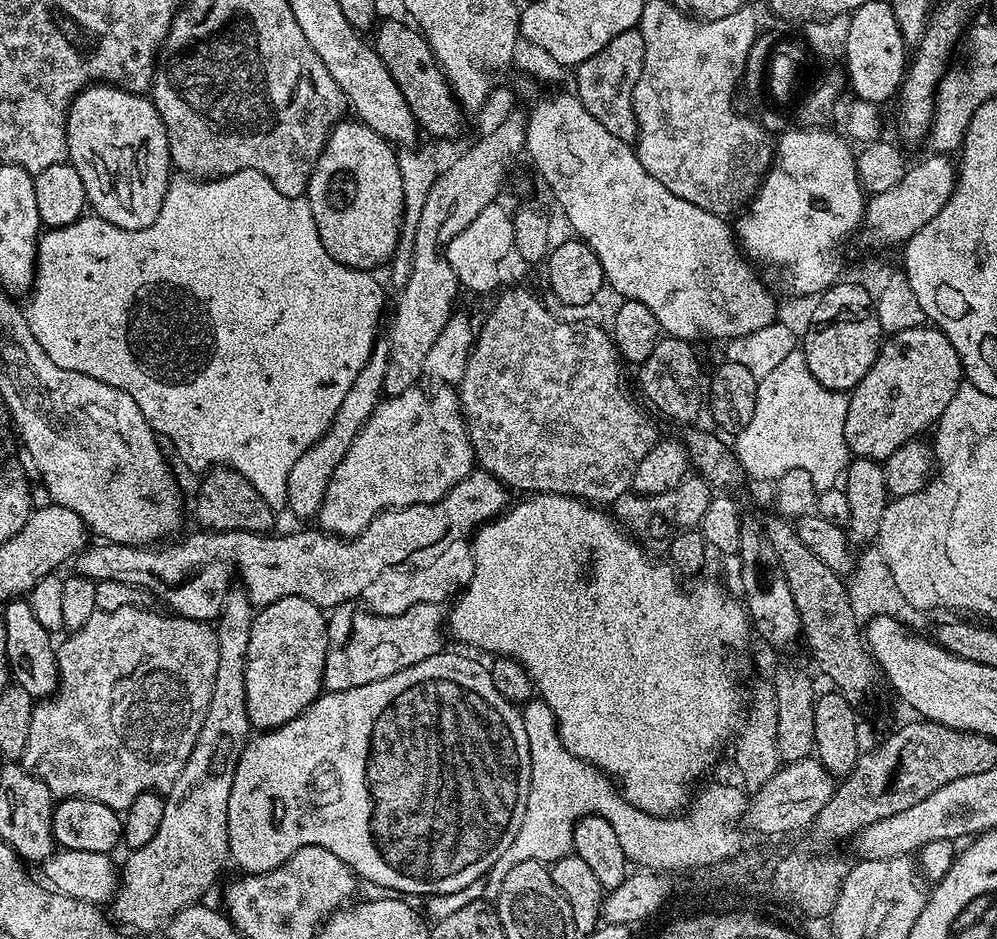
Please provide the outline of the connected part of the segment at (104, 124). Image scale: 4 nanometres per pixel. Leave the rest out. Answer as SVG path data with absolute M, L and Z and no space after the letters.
M93 83L68 108L66 138L68 160L82 178L95 215L126 230L142 230L158 218L168 193L172 159L166 126L147 95Z

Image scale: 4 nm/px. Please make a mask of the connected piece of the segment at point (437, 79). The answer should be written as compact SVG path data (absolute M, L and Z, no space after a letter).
M382 20L375 25L377 28L374 47L386 70L390 70L394 82L398 82L398 90L402 90L402 98L406 98L406 106L410 106L417 125L423 131L425 128L429 132L427 135L432 138L456 138L464 124L466 112L452 93L452 88L445 80L444 72L436 60L436 55L430 50L426 38L420 33L420 29L411 23Z

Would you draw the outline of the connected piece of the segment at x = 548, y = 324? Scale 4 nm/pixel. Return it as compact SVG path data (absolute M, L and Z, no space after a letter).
M512 288L509 292L504 292L496 300L496 305L488 312L488 317L484 320L484 325L479 325L476 332L476 343L472 345L472 353L468 359L466 366L466 374L462 377L458 385L458 395L460 397L460 408L464 411L464 424L468 427L468 437L472 443L472 455L475 463L479 465L485 472L490 472L492 475L497 476L509 489L515 490L517 488L520 494L539 494L542 492L549 492L550 494L558 494L559 496L572 496L575 500L585 501L593 506L608 506L611 505L614 498L618 498L623 492L629 491L632 486L632 475L638 466L638 462L642 462L642 458L646 458L646 454L650 454L650 450L656 445L658 433L654 425L648 421L648 416L627 396L626 393L620 389L620 367L621 361L618 359L616 345L612 343L611 335L607 331L604 332L596 325L596 322L573 322L571 320L562 320L555 311L552 312L535 296L532 292L527 292L524 288Z

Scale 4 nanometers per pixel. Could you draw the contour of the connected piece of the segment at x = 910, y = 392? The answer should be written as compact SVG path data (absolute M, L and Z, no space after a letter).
M921 326L918 328L911 328L910 330L891 333L891 335L881 343L880 352L876 356L874 366L870 366L866 378L862 378L862 382L858 382L849 395L849 410L846 411L845 420L845 438L851 455L862 460L879 460L883 462L887 456L894 454L894 450L898 450L898 446L923 437L925 435L924 431L926 431L927 428L929 431L929 429L935 425L936 421L940 419L940 415L944 413L946 406L950 406L950 398L954 398L958 386L964 379L964 367L960 365L958 354L954 350L950 338L946 338L946 334L940 331L939 328L935 326Z

